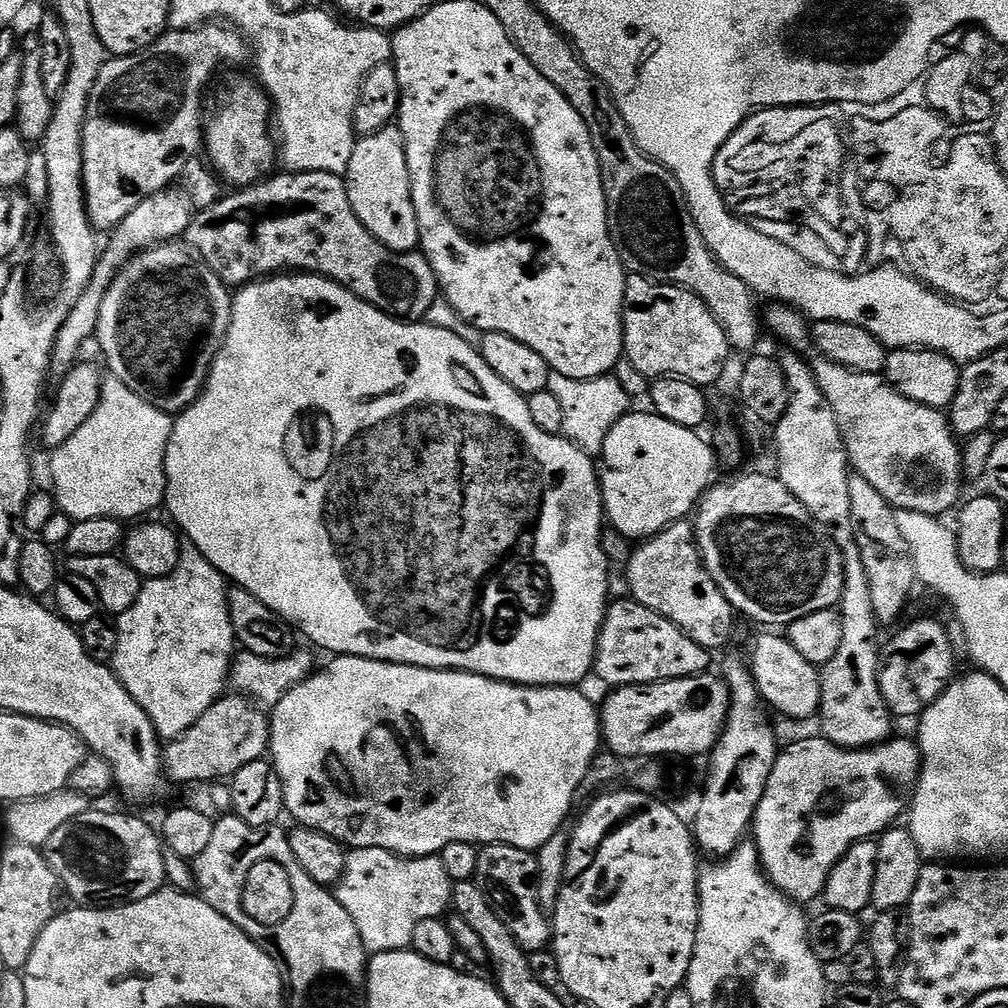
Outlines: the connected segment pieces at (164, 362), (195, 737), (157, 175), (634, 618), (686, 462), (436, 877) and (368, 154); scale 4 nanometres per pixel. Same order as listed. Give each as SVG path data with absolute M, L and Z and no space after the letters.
M183 243L156 244L135 253L112 279L98 310L94 340L100 343L100 352L115 379L130 386L130 390L134 390L138 398L150 402L150 406L169 414L179 414L204 391L208 372L228 333L233 299L229 285L223 284L203 260L190 254Z
M225 694L190 726L190 730L167 741L163 749L164 771L169 781L177 780L180 784L200 784L203 780L220 782L231 778L242 766L265 759L269 748L269 713L243 694Z
M205 22L197 28L165 31L149 48L129 56L112 56L104 63L90 94L82 134L84 205L93 228L118 227L138 202L150 194L165 191L171 185L168 183L179 177L182 166L202 148L202 133L206 127L204 91L208 83L223 64L240 64L249 52L246 37L239 28L227 22Z
M613 599L609 603L596 639L594 676L608 686L653 684L659 680L677 680L703 676L709 671L709 649L698 646L674 622L634 599Z
M629 411L621 417L606 436L604 448L598 455L600 493L604 499L607 523L627 537L640 542L649 536L657 536L663 528L685 519L700 503L700 497L713 483L712 471L718 468L716 453L709 441L700 437L699 431L666 422L666 418L651 411Z
M354 848L346 855L344 873L334 885L334 895L346 914L354 918L369 953L402 952L411 945L414 926L422 918L441 918L449 911L453 883L439 855L397 856L381 848Z
M389 126L373 136L357 139L354 154L350 154L350 166L346 173L350 194L350 206L358 214L358 222L395 252L415 252L420 248L418 214L414 214L414 202L410 194L410 170L406 166L406 146L399 127Z

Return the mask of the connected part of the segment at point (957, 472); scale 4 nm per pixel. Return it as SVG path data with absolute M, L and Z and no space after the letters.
M821 355L815 359L811 361L812 373L822 394L826 394L826 402L830 402L830 410L834 410L838 430L844 439L844 449L848 451L848 462L855 475L866 478L866 482L870 482L870 486L874 486L874 490L878 490L878 494L882 494L882 498L886 498L897 510L910 510L940 518L945 515L943 512L950 511L952 507L955 509L962 500L960 483L965 482L966 475L962 444L953 432L947 415L941 409L922 406L898 394L883 375L855 372Z

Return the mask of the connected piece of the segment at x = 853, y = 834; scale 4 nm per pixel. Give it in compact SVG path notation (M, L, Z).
M817 738L817 740L796 740L788 749L781 751L774 762L774 770L770 770L770 782L766 782L766 794L762 794L762 802L758 802L756 817L752 819L750 829L754 837L756 852L760 856L760 866L768 881L775 885L780 892L791 897L797 902L812 900L823 893L830 870L840 861L842 854L860 840L879 837L880 833L893 827L896 820L905 815L909 807L913 792L916 791L917 783L920 779L920 749L915 743L908 740L896 740L889 738L883 744L874 744L870 748L839 748L837 744L831 744L829 740Z

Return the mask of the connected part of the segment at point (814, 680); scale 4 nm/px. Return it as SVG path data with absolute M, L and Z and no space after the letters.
M783 635L760 636L752 644L752 681L758 686L760 699L773 713L781 712L792 720L808 720L820 711L822 686L820 685L821 669L806 662L794 646Z

